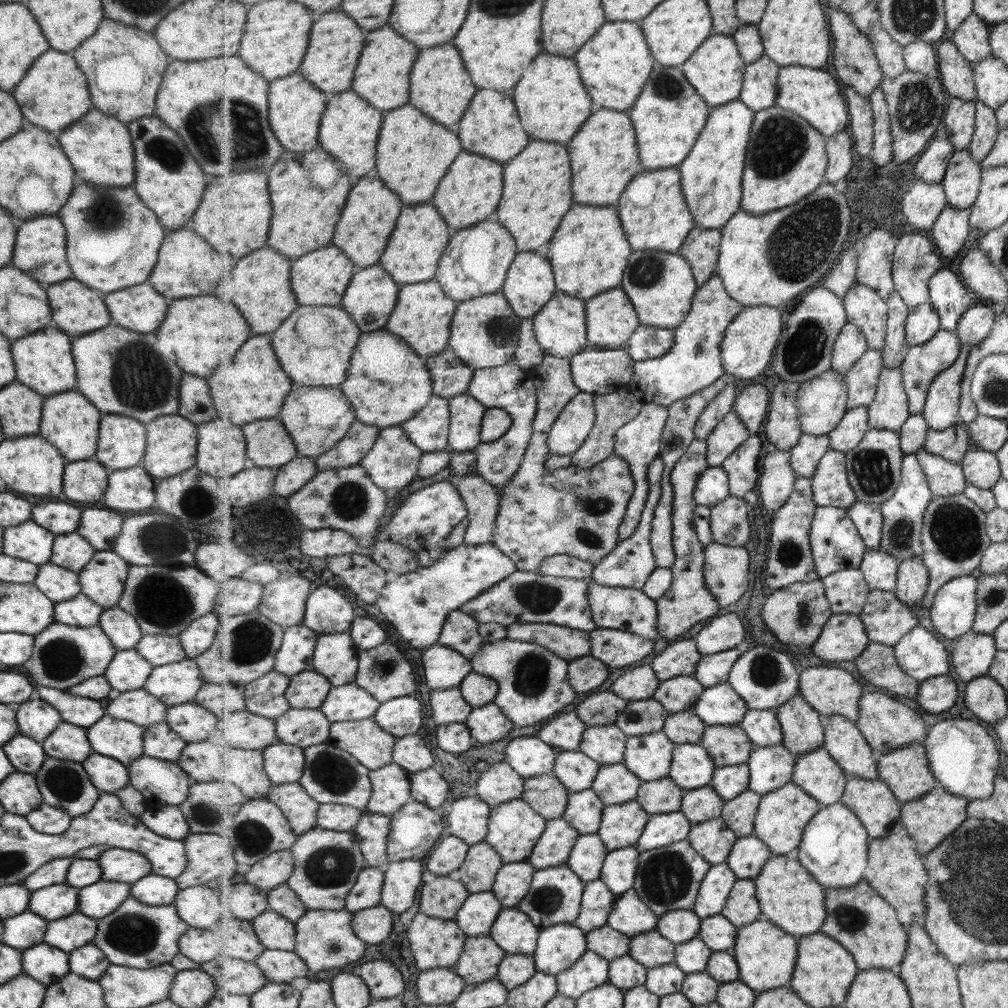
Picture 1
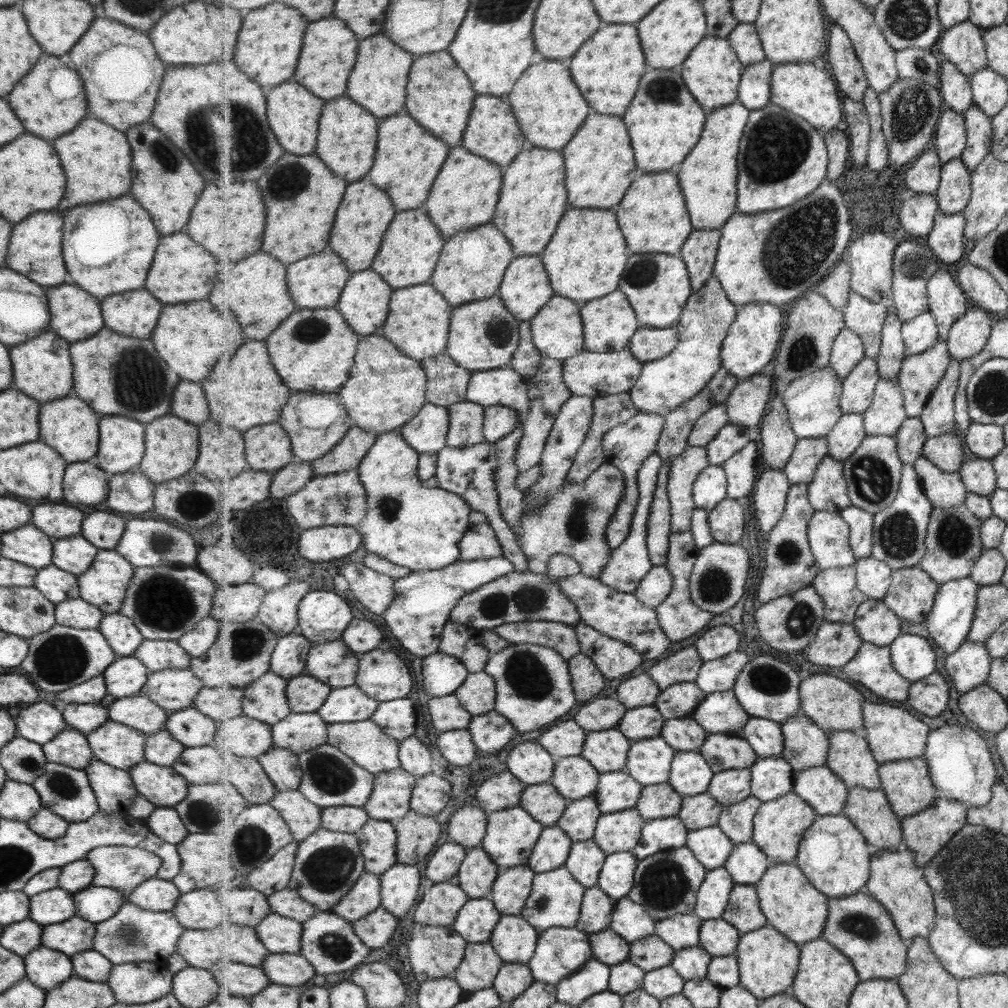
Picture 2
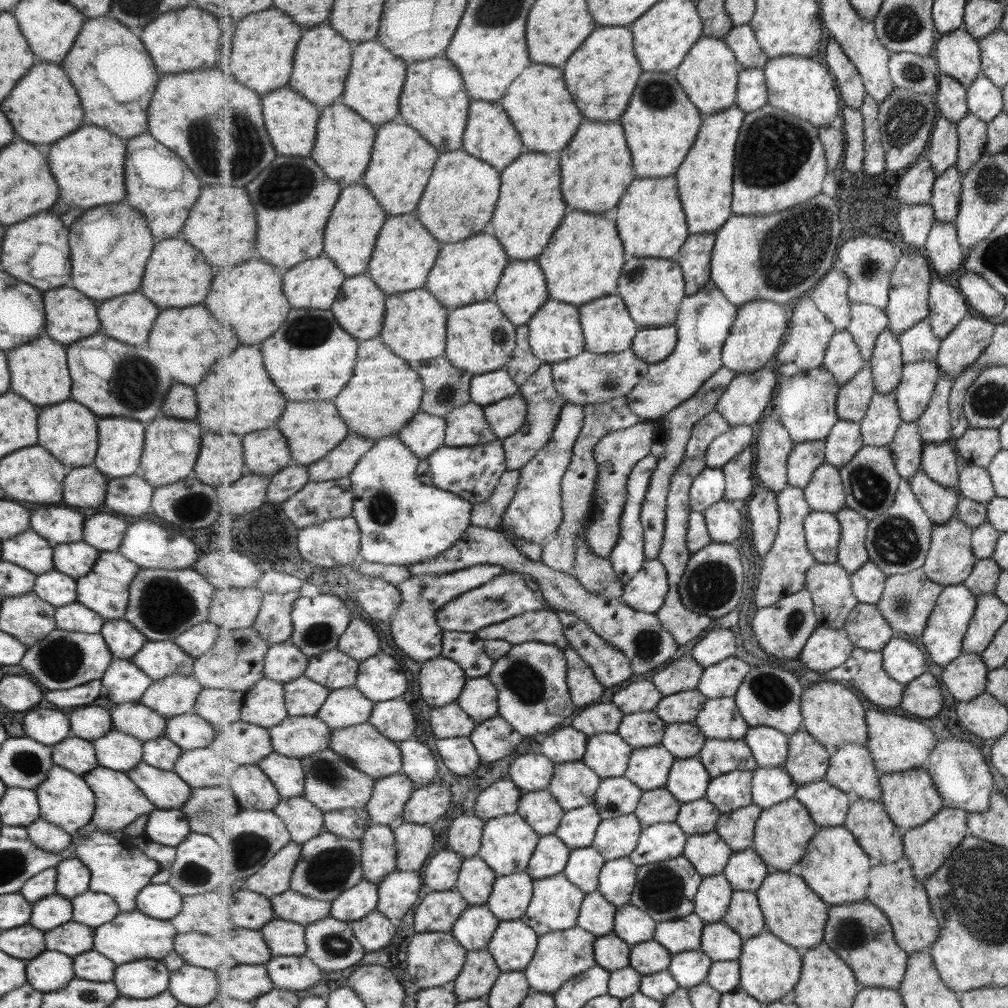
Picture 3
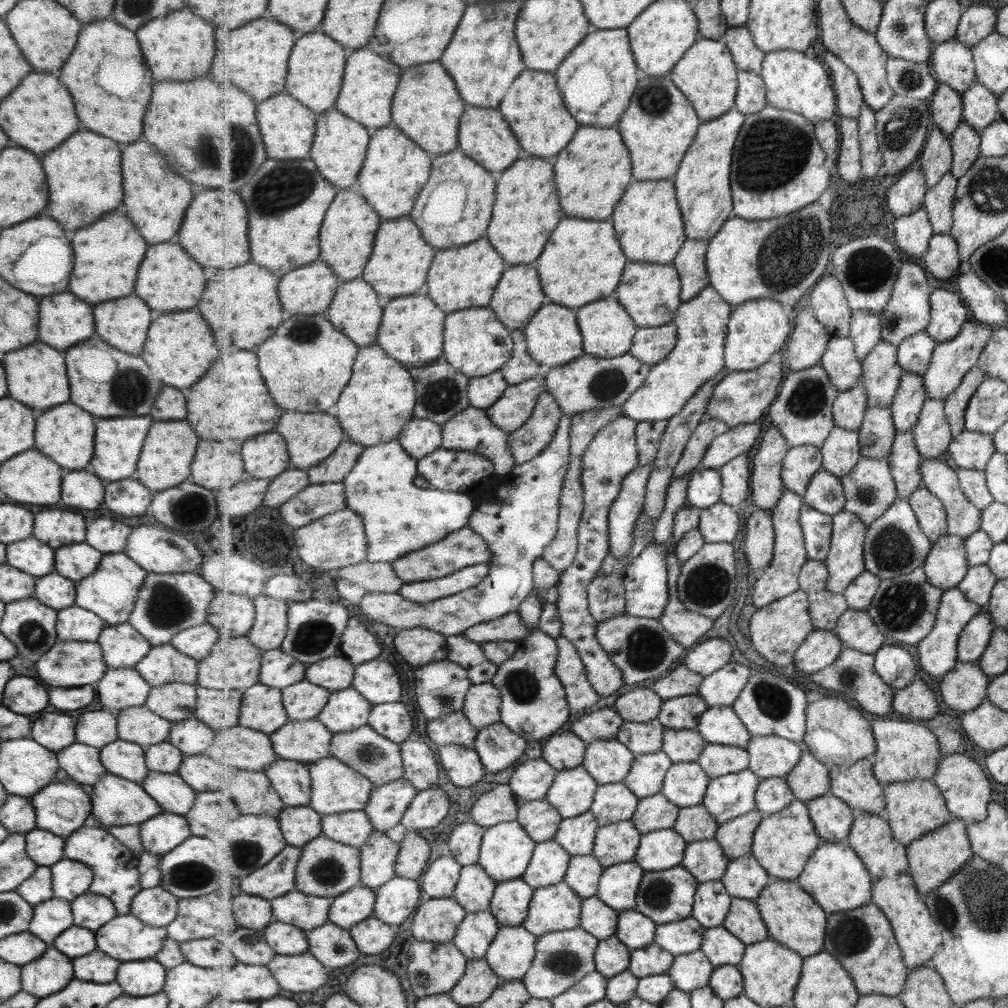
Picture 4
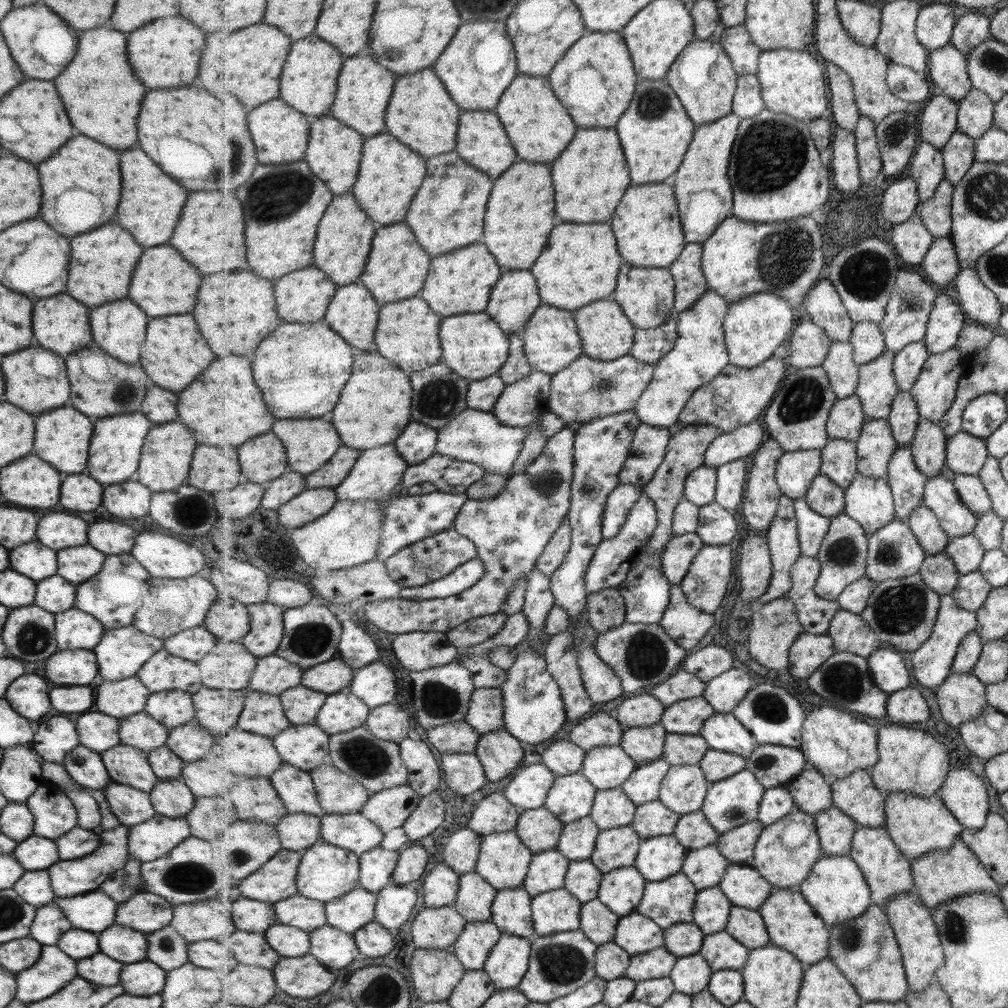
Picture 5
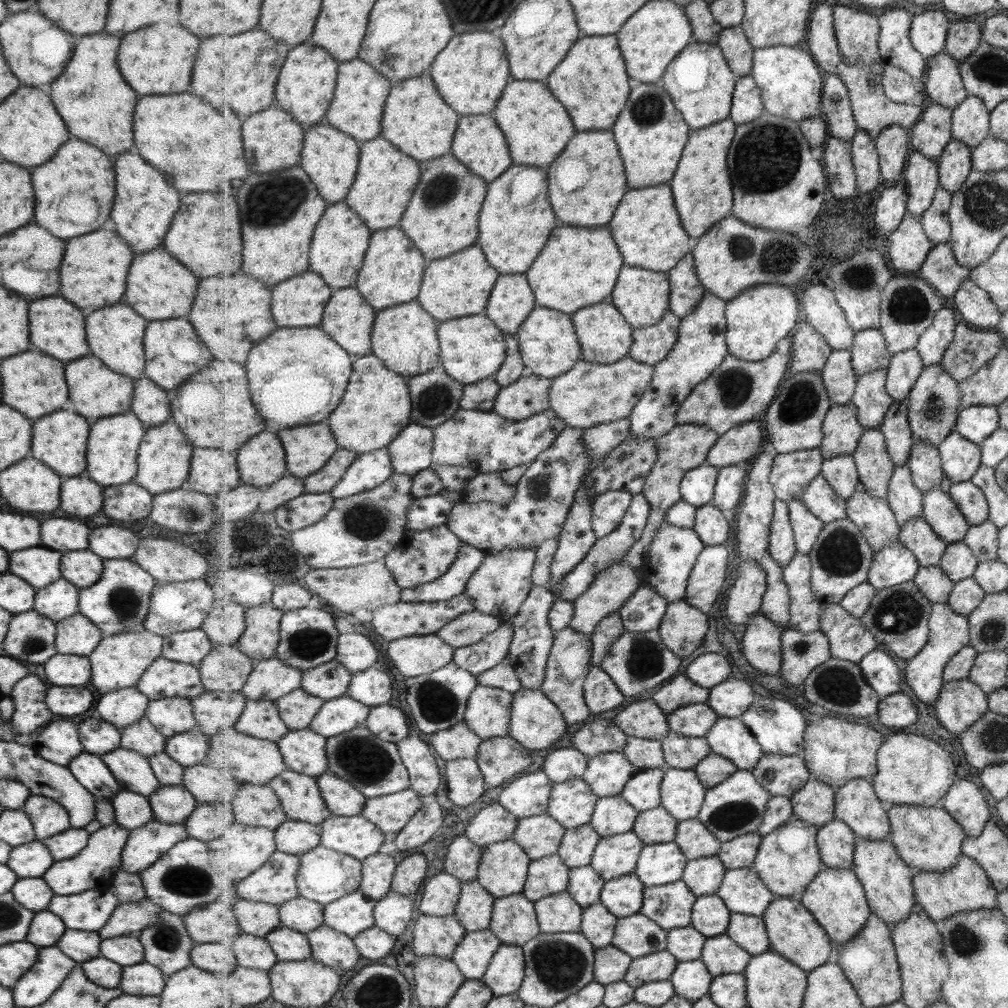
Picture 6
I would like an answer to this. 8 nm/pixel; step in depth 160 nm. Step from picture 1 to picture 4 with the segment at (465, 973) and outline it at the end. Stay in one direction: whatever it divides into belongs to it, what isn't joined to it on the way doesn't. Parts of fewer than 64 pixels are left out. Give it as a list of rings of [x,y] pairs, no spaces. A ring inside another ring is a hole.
[[[485,958],[469,960],[466,974],[449,994],[462,1007],[478,1006],[491,998],[503,978],[490,967]]]

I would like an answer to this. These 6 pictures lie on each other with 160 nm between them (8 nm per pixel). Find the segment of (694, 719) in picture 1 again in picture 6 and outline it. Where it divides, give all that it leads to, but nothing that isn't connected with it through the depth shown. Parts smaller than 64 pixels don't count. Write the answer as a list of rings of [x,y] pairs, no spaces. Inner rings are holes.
[[[670,731],[661,741],[669,768],[694,769],[712,753],[706,738],[685,736]]]

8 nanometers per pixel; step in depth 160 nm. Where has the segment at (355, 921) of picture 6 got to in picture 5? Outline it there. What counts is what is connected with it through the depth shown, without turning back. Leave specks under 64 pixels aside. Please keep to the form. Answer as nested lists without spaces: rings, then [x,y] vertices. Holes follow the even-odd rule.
[[[357,888],[341,898],[326,903],[327,925],[353,935],[360,928],[375,921],[378,894]]]

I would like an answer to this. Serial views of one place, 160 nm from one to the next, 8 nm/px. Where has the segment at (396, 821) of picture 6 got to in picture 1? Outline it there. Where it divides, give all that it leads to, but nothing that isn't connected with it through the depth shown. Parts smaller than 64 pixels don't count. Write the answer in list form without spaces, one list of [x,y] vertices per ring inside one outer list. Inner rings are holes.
[[[395,762],[370,771],[372,797],[367,809],[388,817],[402,810],[413,801],[412,775]]]

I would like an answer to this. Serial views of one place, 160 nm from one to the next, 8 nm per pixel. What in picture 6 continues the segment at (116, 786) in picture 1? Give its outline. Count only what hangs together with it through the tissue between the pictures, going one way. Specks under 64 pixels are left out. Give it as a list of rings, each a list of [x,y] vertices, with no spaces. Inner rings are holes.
[[[119,791],[110,799],[114,810],[114,822],[125,831],[135,831],[152,820],[152,810],[146,797],[134,792]]]

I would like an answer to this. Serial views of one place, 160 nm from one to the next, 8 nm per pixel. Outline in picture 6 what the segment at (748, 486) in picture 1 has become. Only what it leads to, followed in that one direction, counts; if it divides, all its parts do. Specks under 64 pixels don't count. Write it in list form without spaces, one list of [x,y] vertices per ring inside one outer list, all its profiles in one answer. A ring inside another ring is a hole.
[[[731,465],[720,469],[713,504],[724,512],[735,510],[743,498],[745,478],[747,478],[747,472],[743,470],[743,466]]]

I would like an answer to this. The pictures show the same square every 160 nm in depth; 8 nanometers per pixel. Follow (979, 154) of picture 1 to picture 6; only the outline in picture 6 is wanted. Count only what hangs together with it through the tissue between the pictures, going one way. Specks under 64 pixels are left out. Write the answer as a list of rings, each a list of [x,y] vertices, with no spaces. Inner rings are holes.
[[[954,139],[937,159],[940,186],[945,190],[952,193],[962,190],[963,183],[970,178],[971,171],[974,169],[973,149]]]

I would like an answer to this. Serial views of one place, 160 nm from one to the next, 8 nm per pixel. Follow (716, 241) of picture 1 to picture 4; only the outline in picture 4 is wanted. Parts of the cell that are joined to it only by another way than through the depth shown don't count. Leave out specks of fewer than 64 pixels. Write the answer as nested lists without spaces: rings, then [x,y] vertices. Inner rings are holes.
[[[687,239],[673,262],[682,277],[682,302],[694,299],[710,284],[706,267],[709,241]]]

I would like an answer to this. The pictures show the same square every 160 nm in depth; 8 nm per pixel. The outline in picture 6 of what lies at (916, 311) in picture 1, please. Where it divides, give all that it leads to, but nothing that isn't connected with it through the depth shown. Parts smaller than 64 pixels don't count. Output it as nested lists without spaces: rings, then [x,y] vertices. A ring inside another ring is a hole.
[[[917,348],[894,354],[888,368],[886,387],[895,401],[907,400],[925,367]]]

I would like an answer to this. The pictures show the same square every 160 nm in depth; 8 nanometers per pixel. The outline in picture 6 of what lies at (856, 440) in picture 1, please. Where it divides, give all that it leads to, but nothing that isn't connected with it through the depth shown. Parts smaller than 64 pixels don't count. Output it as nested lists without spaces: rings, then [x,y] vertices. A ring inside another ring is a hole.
[[[851,454],[825,459],[821,475],[826,477],[835,492],[845,500],[851,498],[861,486],[858,465]]]

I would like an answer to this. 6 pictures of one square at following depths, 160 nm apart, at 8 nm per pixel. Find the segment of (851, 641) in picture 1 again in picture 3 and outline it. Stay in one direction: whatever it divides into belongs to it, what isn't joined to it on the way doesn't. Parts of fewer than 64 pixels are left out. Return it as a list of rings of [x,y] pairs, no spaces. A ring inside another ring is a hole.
[[[820,626],[802,650],[799,664],[817,672],[827,672],[845,664],[855,647],[845,629]]]

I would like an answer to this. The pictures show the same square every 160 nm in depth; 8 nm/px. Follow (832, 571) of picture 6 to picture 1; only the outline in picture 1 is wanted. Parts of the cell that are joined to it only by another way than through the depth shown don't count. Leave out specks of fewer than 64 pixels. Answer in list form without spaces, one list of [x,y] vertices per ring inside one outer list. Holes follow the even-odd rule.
[[[856,502],[848,512],[868,549],[879,549],[883,536],[884,516],[881,504]]]

